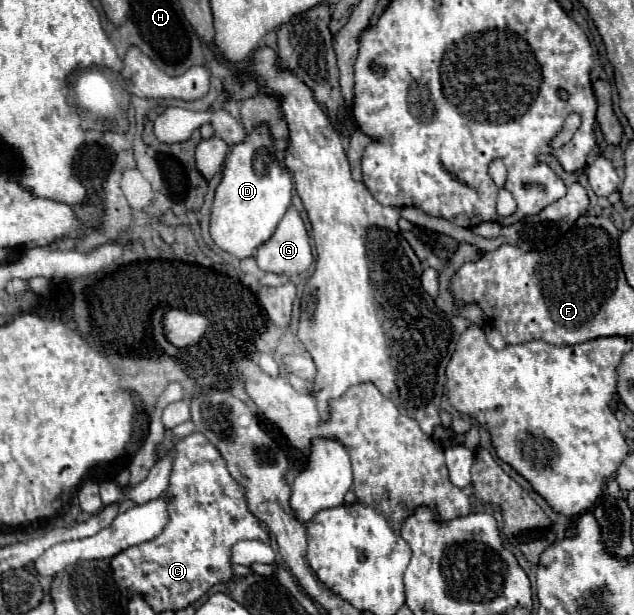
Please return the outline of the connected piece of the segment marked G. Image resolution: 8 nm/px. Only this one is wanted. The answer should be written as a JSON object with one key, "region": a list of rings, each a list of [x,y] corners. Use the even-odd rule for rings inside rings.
{"region":[[[289,208],[281,218],[275,234],[257,248],[257,266],[263,272],[295,276],[305,272],[313,262],[309,234],[297,208]]]}

